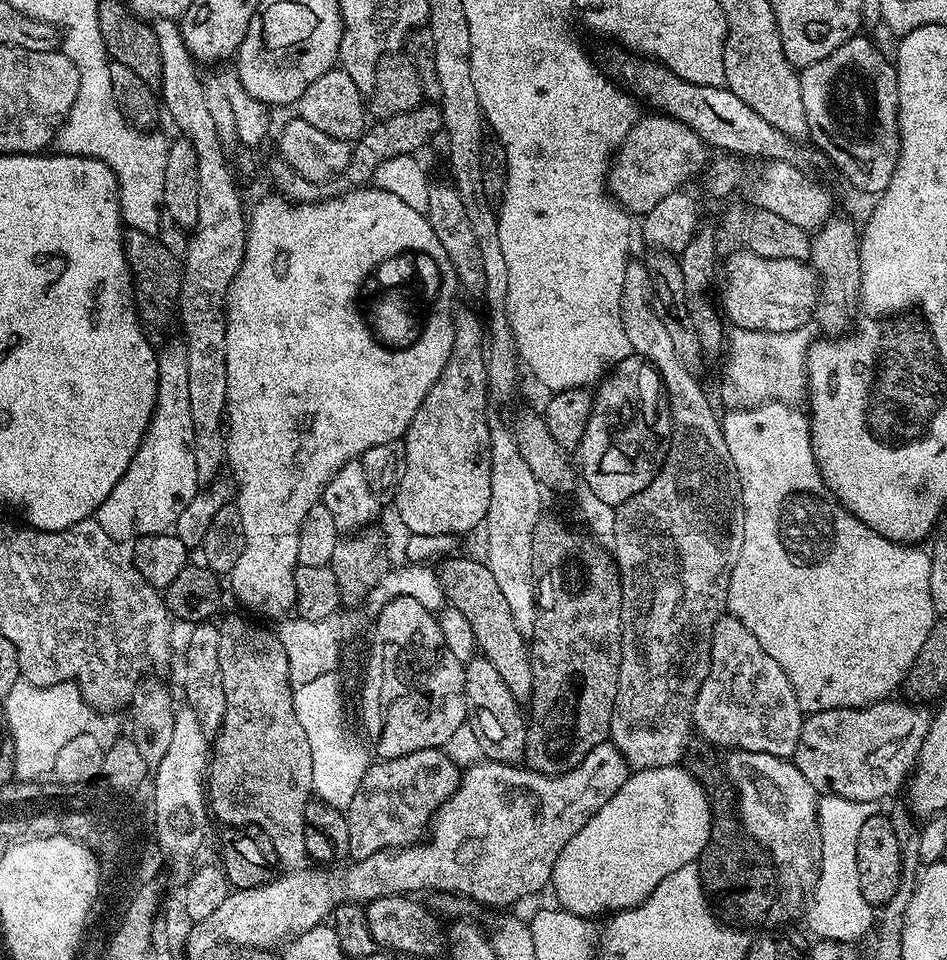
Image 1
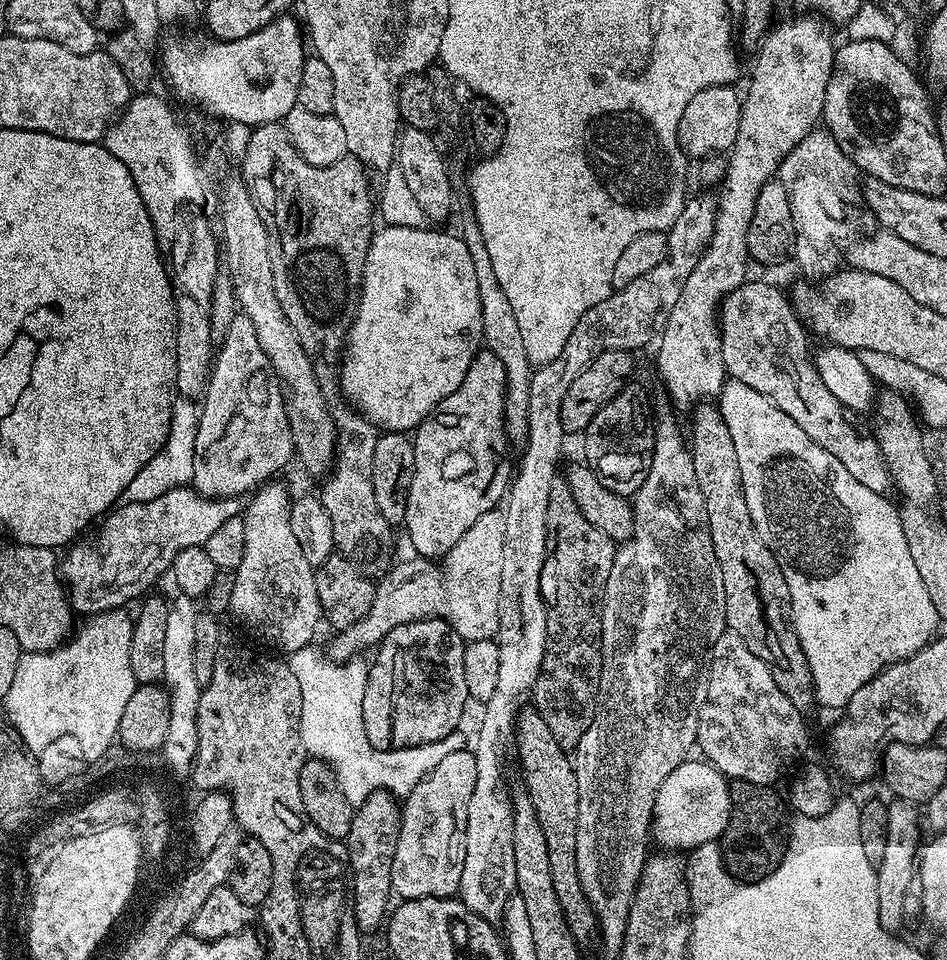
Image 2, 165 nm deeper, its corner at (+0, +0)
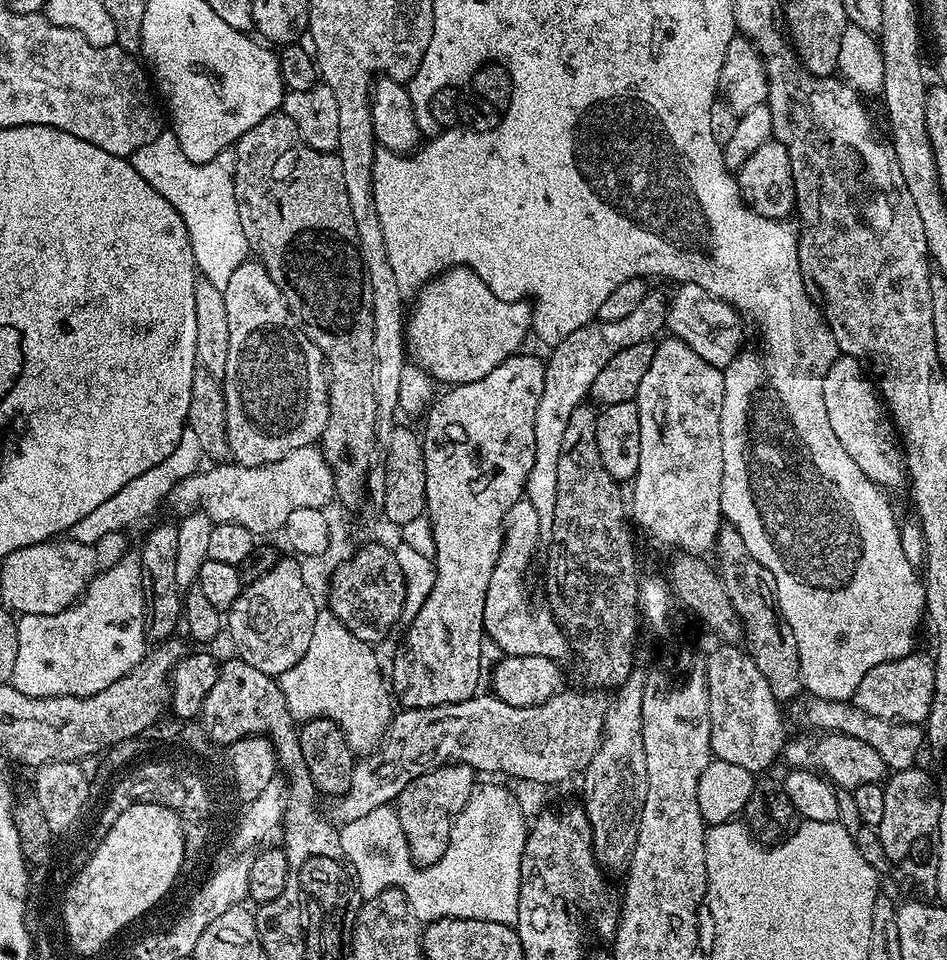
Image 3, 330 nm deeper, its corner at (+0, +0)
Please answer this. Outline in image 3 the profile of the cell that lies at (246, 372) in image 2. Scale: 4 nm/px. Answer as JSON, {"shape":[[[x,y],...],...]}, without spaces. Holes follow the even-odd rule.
{"shape":[[[246,259],[234,270],[224,287],[224,297],[226,318],[230,318],[230,351],[222,381],[229,457],[242,466],[262,466],[278,462],[278,458],[286,458],[286,454],[294,454],[294,450],[302,450],[302,446],[315,445],[322,430],[326,430],[326,418],[330,414],[328,370],[318,346],[306,338],[286,306],[286,298],[282,298],[282,290],[274,286],[274,278],[266,274],[259,260]]]}

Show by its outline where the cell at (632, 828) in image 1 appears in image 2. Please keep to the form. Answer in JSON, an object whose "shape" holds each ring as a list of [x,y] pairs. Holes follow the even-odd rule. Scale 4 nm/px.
{"shape":[[[689,758],[684,760],[662,782],[658,794],[654,798],[654,810],[652,811],[651,839],[660,843],[664,850],[691,850],[719,841],[720,835],[726,830],[726,826],[732,817],[732,803],[730,802],[729,777],[723,776],[712,764],[703,758]]]}

